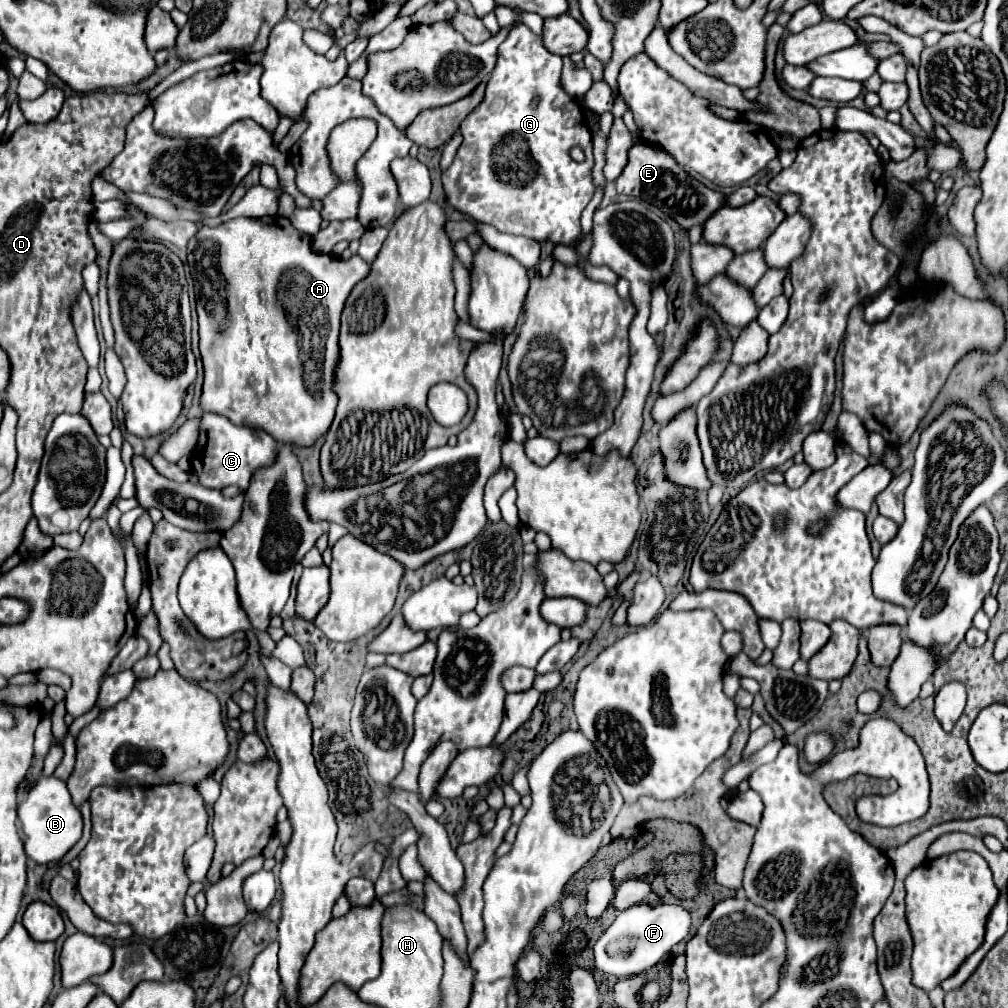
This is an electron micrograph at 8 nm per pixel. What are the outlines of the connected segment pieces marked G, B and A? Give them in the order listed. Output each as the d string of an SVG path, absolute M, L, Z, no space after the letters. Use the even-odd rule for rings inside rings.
M524 24L512 28L508 38L498 48L498 62L486 82L484 100L464 118L460 134L464 142L458 148L454 164L442 174L448 202L500 232L546 240L554 244L574 246L582 236L580 216L594 196L590 176L592 168L592 134L586 124L586 114L576 98L562 92L558 86L562 58L550 54L542 38L534 36ZM580 146L586 154L584 162L570 158L570 150Z
M42 776L26 794L26 798L18 804L18 820L24 834L24 850L38 864L50 864L60 860L68 850L82 838L82 814L72 804L66 782L56 776Z
M278 216L276 222L268 222L266 218L232 218L228 222L222 222L214 228L202 226L196 234L196 240L190 240L188 244L188 266L194 278L194 290L196 290L196 312L198 312L198 324L200 324L200 354L204 364L204 384L202 384L202 396L200 396L200 408L204 412L216 412L220 416L226 416L232 420L232 424L240 426L252 426L268 432L272 438L280 442L280 446L300 446L310 448L316 444L318 438L326 436L332 420L334 410L338 404L338 396L334 392L334 378L336 378L336 364L340 362L340 346L338 346L338 332L340 332L340 314L344 310L344 302L352 288L368 276L370 266L359 255L354 255L348 260L334 258L330 254L320 254L312 250L312 238L310 234L296 232L296 228L286 220Z

